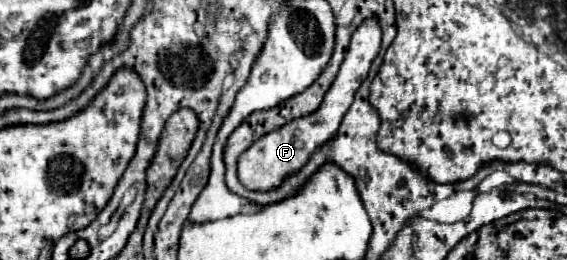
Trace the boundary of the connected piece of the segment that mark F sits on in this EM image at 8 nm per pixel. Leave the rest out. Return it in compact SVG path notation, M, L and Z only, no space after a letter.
M369 18L353 32L349 50L347 50L345 60L341 64L341 70L339 70L335 82L331 84L331 90L327 92L327 98L323 98L323 104L319 106L319 110L315 110L315 114L297 118L295 122L289 122L287 126L283 126L277 132L265 134L249 150L245 150L241 154L241 158L239 158L239 180L247 190L269 192L269 190L279 188L285 178L297 174L309 162L309 158L319 150L319 146L337 138L337 130L341 126L341 120L347 114L347 110L351 108L355 92L359 90L361 82L367 78L369 68L379 54L379 46L381 46L379 24L375 22L375 18Z

